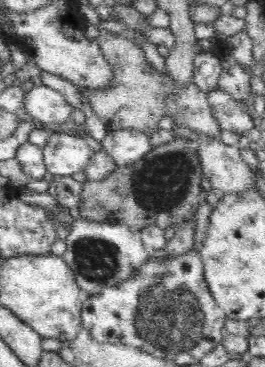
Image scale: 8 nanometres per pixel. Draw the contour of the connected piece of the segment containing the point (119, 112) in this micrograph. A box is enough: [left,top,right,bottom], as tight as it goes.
[80,30,221,138]

